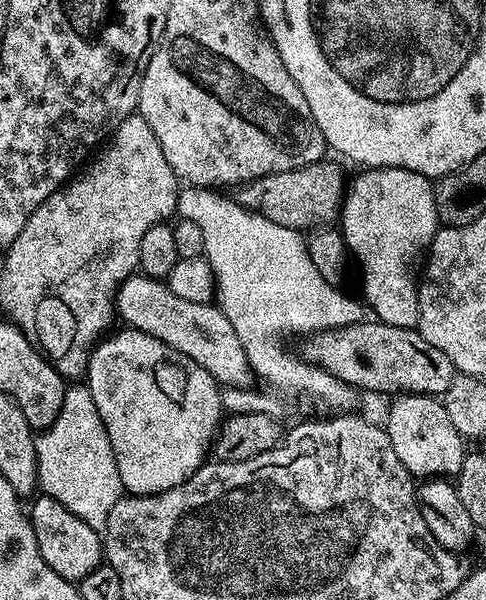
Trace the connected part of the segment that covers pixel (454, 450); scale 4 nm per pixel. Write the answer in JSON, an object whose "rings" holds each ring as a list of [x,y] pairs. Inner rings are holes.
{"rings":[[[404,393],[393,398],[390,410],[386,413],[384,428],[390,442],[392,451],[396,451],[396,459],[404,463],[404,467],[415,479],[425,479],[428,477],[453,478],[460,471],[460,463],[464,463],[468,449],[464,447],[464,439],[452,427],[452,419],[448,419],[448,411],[443,407],[441,400],[437,396],[429,393]]]}

